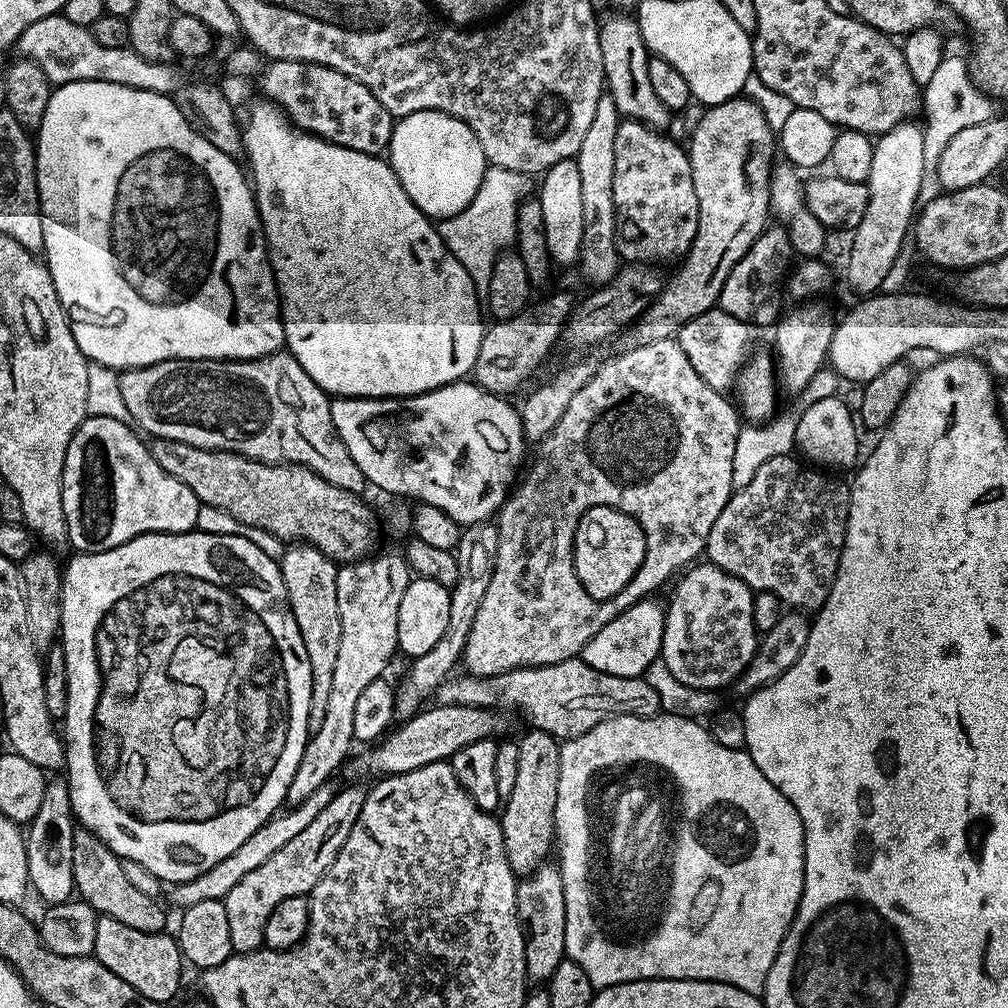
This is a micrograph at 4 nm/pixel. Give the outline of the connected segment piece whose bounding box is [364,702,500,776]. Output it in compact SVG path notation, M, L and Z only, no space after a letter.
M456 702L424 710L398 730L393 729L364 762L368 769L380 772L376 774L389 776L408 773L410 770L443 761L450 758L459 748L470 746L485 739L489 734L496 734L492 732L499 730L500 720L488 712L491 711L480 706L463 706Z

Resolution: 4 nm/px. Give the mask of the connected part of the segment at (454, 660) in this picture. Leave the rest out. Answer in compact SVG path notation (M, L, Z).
M495 523L472 524L460 533L460 541L454 549L454 583L451 585L452 605L450 606L450 622L446 626L446 634L426 654L415 657L412 664L412 681L408 689L398 696L399 703L412 704L419 696L432 692L452 672L455 664L461 663L464 647L468 641L470 630L474 626L474 614L478 614L478 606L482 606L482 598L486 594L486 586L490 586L490 578L496 561L496 551L500 541L500 529Z

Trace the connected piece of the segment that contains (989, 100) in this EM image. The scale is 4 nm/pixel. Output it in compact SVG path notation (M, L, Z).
M945 55L938 70L930 78L930 82L923 85L922 88L922 116L925 116L928 121L923 121L922 124L924 129L924 177L920 187L921 205L929 204L942 191L936 167L946 142L950 142L950 138L954 138L954 134L958 134L958 130L966 130L966 126L978 126L978 122L992 119L994 115L992 104L994 105L993 97L987 96L972 81L969 61L965 57L963 60L960 56Z

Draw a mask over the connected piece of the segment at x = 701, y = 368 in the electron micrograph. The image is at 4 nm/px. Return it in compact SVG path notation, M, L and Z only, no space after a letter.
M717 306L698 314L698 318L690 318L690 322L681 326L674 339L682 346L682 354L690 358L690 366L694 366L698 378L702 378L702 382L706 382L706 386L715 392L727 393L735 385L736 377L749 355L748 330L747 323Z

